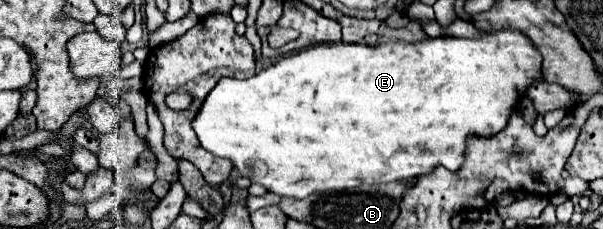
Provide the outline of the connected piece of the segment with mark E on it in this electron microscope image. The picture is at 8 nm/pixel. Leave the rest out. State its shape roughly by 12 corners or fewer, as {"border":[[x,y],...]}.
{"border":[[515,28],[223,78],[201,146],[283,198],[417,178],[509,122]]}

